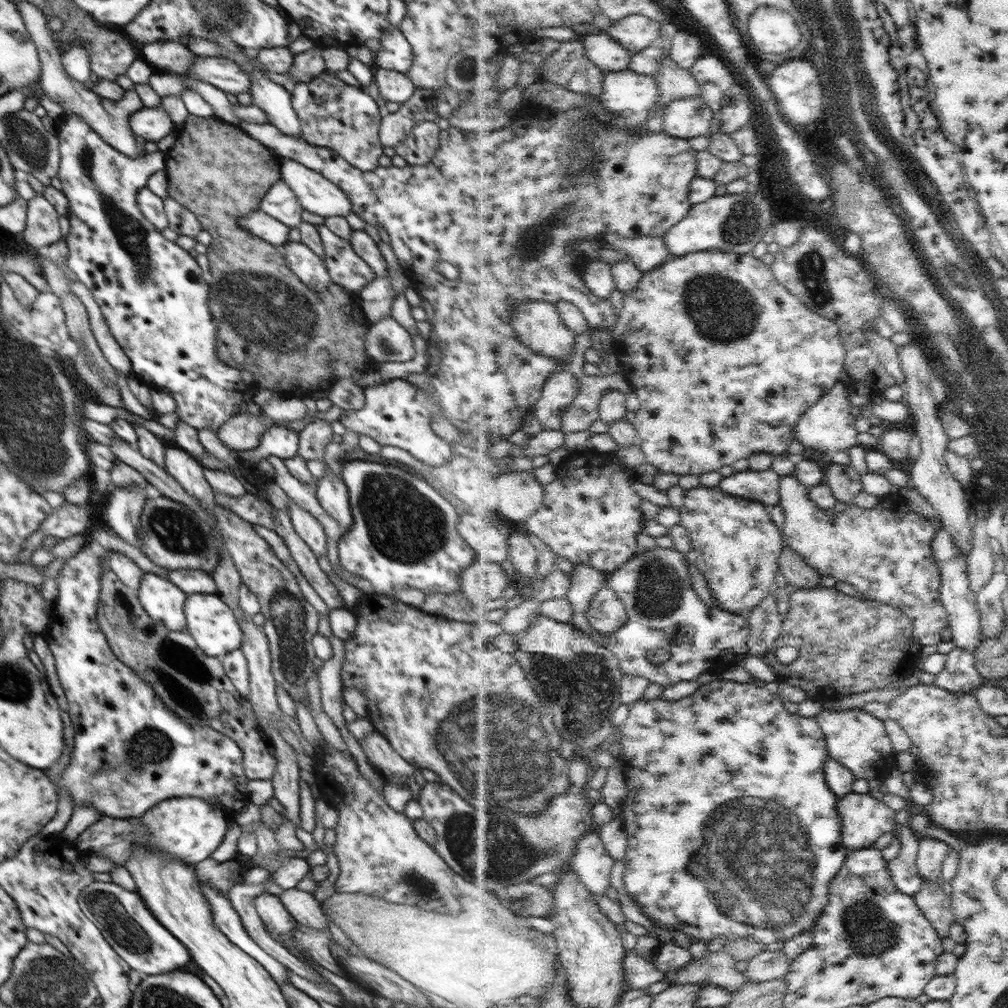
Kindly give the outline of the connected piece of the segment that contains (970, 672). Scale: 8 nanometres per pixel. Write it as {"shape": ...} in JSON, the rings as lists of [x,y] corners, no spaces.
{"shape":[[[955,647],[949,654],[942,669],[934,676],[934,684],[949,692],[973,694],[983,684],[983,676],[976,669],[975,654]]]}

